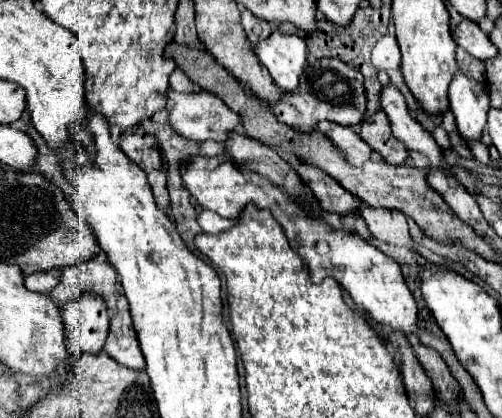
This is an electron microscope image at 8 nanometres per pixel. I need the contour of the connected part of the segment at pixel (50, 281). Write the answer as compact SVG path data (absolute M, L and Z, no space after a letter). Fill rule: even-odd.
M51 269L51 271L41 271L41 273L27 275L25 277L25 287L29 291L37 291L37 293L47 295L59 283L59 275L61 275L59 269Z

